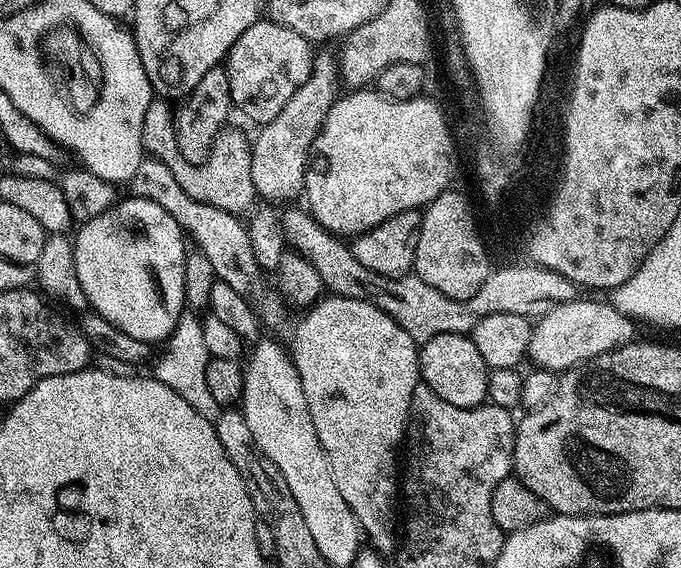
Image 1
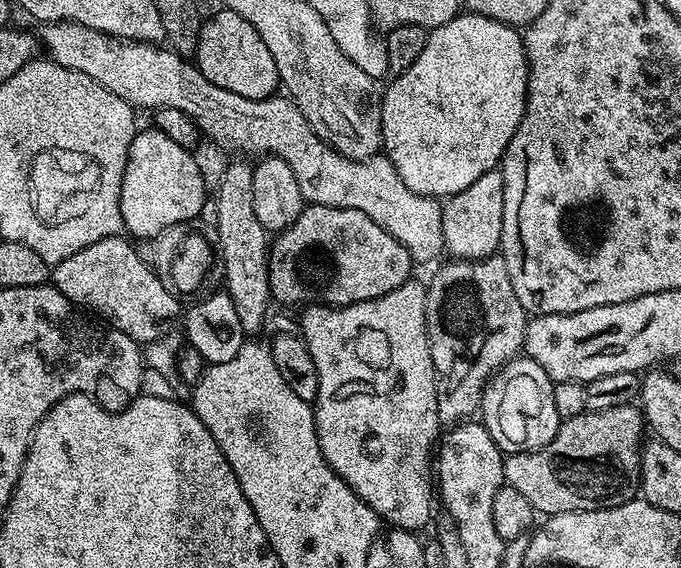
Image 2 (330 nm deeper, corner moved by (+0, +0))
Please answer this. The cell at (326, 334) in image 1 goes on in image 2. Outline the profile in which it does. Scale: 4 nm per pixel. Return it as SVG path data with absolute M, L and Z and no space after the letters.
M409 278L405 284L382 294L373 300L358 302L357 304L341 304L329 306L327 304L313 304L305 307L300 316L299 335L304 345L310 350L310 358L314 358L314 370L318 370L318 394L314 401L316 413L316 433L320 448L324 451L326 462L340 477L375 510L377 516L385 525L403 528L405 532L415 533L416 528L424 528L433 523L432 496L434 500L434 449L438 444L438 437L442 432L440 415L438 414L438 390L436 389L436 371L434 358L430 358L430 342L428 341L428 327L426 326L426 288L419 284L416 278Z

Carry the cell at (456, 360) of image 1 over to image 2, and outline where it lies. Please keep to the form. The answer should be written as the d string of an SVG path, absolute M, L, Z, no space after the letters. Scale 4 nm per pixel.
M526 354L517 355L493 374L484 387L478 412L484 415L482 423L501 452L537 452L558 434L562 421L554 407L553 383L546 370Z

